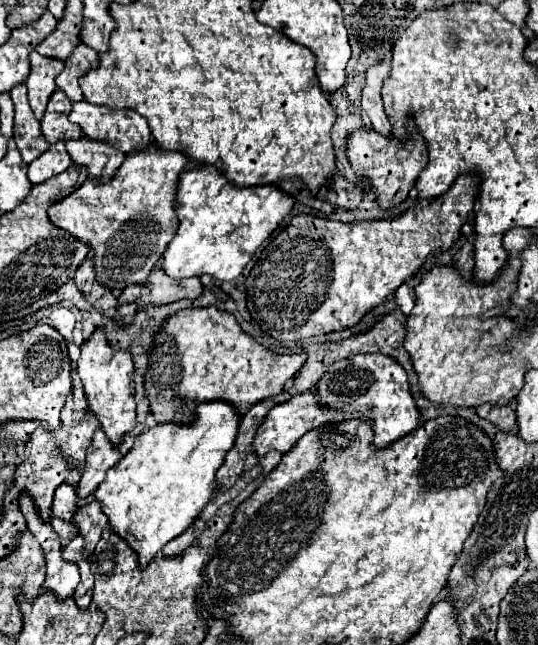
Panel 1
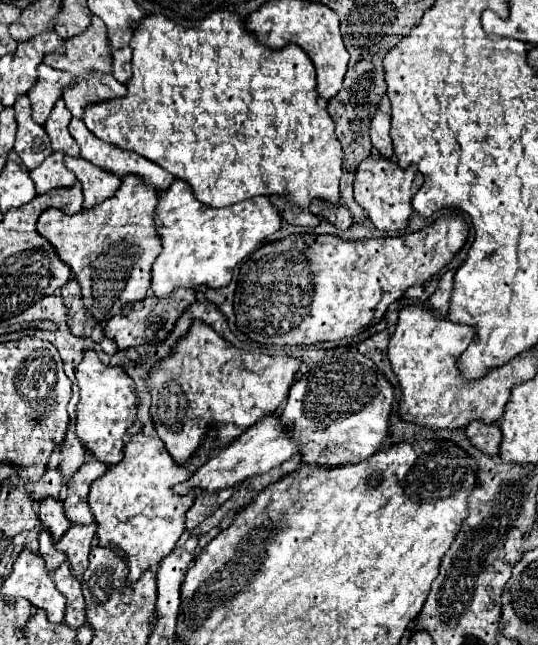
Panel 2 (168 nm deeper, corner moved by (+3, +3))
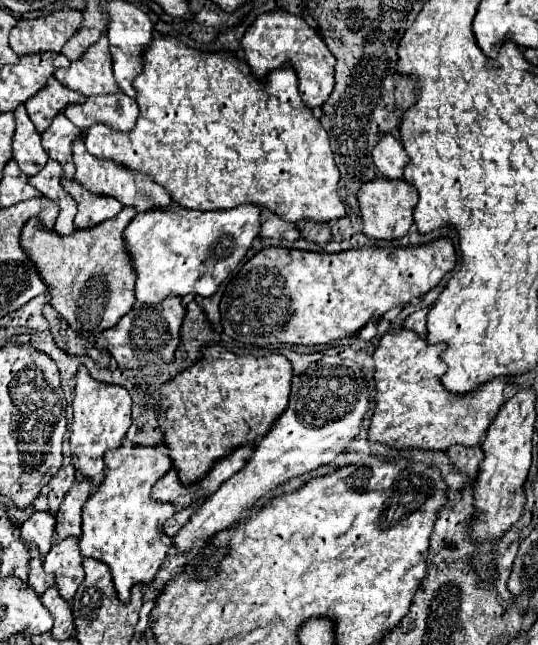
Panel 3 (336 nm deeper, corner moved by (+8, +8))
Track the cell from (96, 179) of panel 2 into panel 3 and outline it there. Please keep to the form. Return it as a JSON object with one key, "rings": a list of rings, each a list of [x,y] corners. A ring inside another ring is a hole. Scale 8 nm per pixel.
{"rings":[[[62,178],[62,180],[68,194],[72,194],[72,198],[78,202],[78,214],[74,220],[76,226],[96,226],[96,222],[114,218],[122,210],[116,198],[104,194],[92,194],[76,178]]]}

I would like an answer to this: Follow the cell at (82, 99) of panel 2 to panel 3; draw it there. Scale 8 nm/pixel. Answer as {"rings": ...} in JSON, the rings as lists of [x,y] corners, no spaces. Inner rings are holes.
{"rings":[[[124,92],[100,94],[88,96],[82,104],[68,104],[64,114],[80,130],[96,122],[104,122],[116,130],[130,130],[138,118],[138,104]]]}

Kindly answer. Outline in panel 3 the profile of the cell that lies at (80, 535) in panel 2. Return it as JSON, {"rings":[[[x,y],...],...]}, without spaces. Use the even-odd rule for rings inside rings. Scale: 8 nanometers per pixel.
{"rings":[[[66,538],[62,542],[56,542],[44,556],[44,570],[56,576],[58,590],[68,600],[72,600],[76,588],[84,578],[82,554],[78,542],[80,542],[78,538]]]}

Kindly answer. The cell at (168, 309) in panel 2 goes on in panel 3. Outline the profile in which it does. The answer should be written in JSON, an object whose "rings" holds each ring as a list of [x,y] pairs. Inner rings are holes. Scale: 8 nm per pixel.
{"rings":[[[168,296],[160,304],[154,306],[138,306],[132,308],[126,316],[118,320],[118,324],[110,330],[104,330],[96,346],[106,348],[120,368],[138,368],[146,362],[172,362],[174,350],[180,342],[180,324],[186,314],[186,306],[180,296]]]}

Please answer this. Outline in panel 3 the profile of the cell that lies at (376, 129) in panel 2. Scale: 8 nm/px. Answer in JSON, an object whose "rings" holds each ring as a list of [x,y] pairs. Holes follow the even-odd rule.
{"rings":[[[380,134],[372,150],[372,160],[386,178],[402,178],[402,168],[408,164],[408,156],[394,134]]]}

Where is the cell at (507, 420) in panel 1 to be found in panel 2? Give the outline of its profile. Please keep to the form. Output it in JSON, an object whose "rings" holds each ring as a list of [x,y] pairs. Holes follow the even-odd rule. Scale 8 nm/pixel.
{"rings":[[[469,423],[465,427],[465,437],[471,441],[473,447],[483,451],[485,455],[497,455],[497,447],[501,441],[499,425],[483,425],[483,423]]]}

